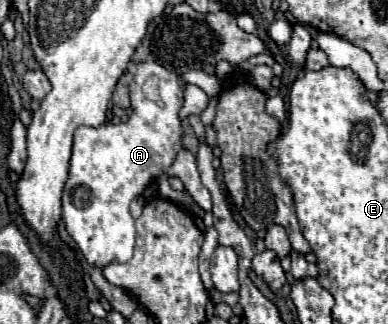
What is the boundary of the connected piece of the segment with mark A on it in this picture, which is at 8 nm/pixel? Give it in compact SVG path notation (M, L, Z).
M144 61L136 65L134 81L130 83L130 101L132 115L124 123L104 123L100 127L78 127L74 133L74 147L70 159L70 175L62 195L62 219L66 223L66 231L80 247L84 259L98 269L104 269L110 263L126 263L132 259L134 251L134 219L128 211L132 199L142 195L146 185L160 177L176 159L176 155L184 149L182 137L182 121L180 109L184 103L182 87L178 83L178 75L164 69L154 61Z

